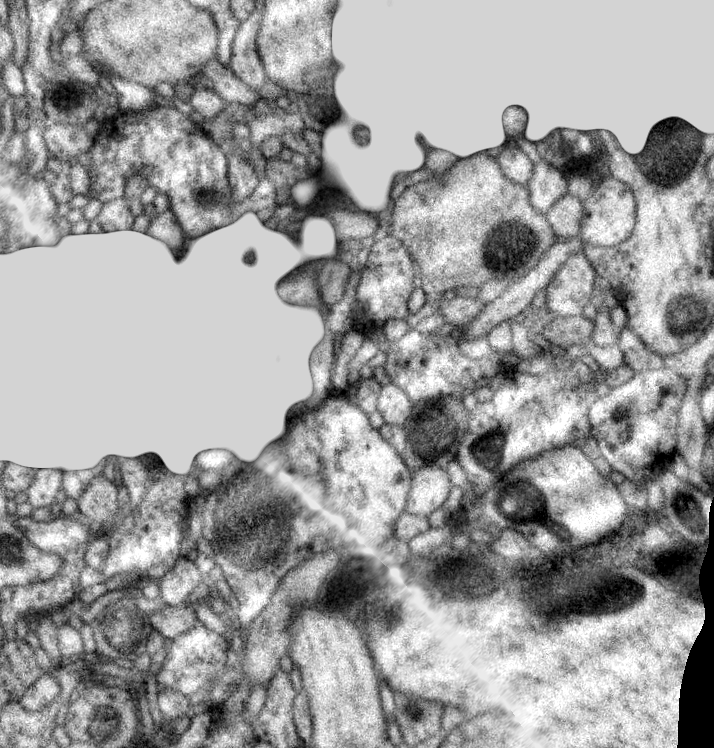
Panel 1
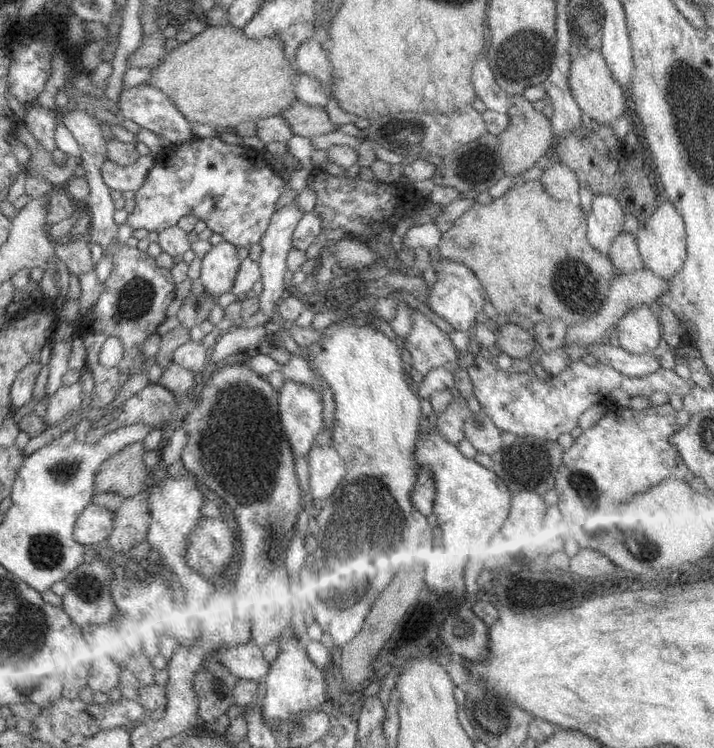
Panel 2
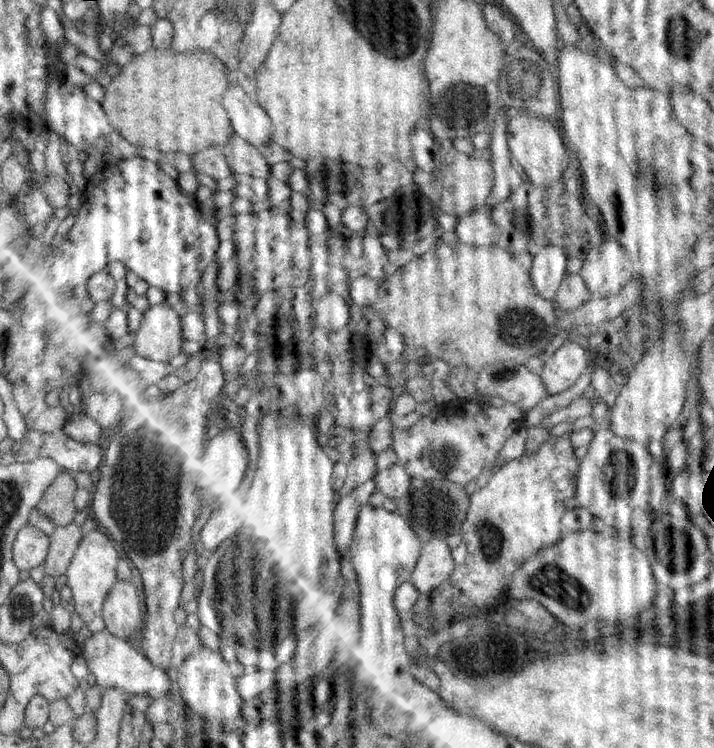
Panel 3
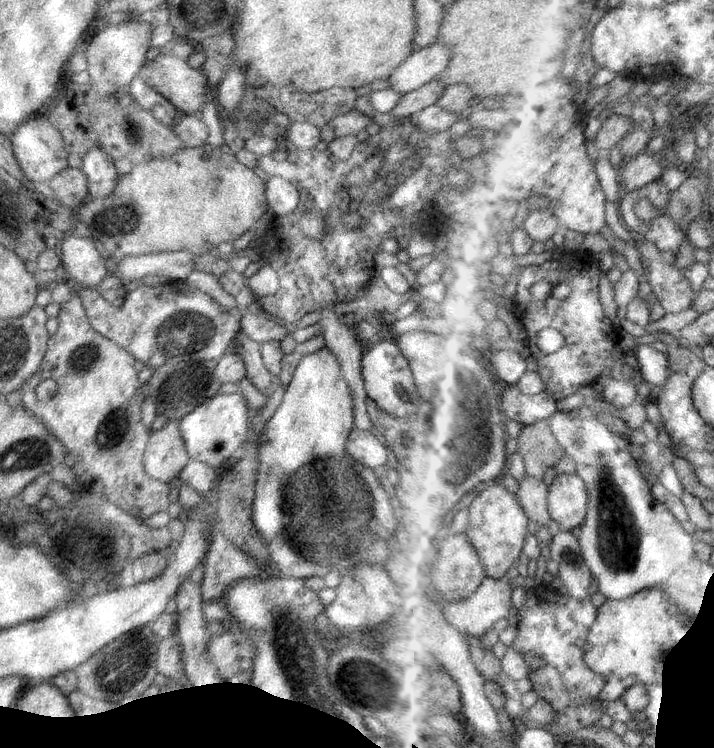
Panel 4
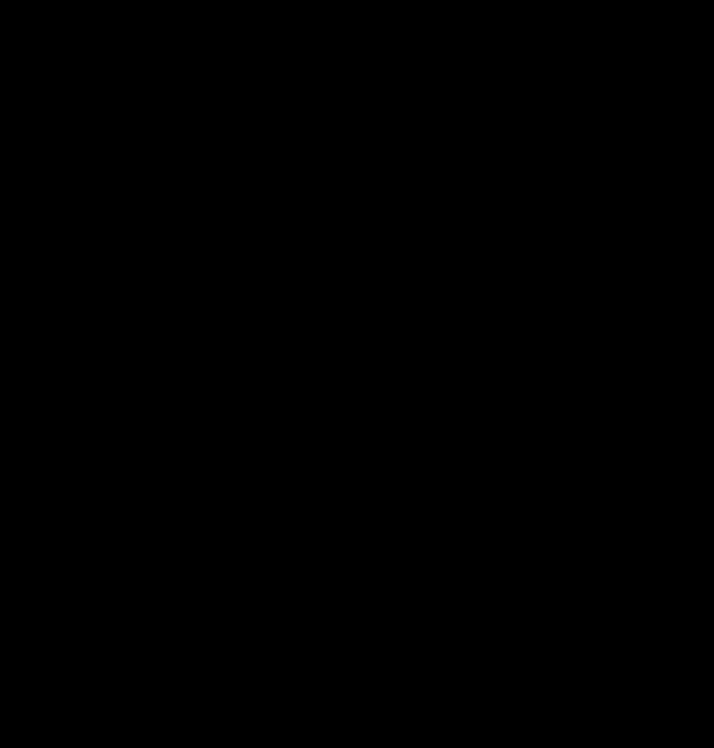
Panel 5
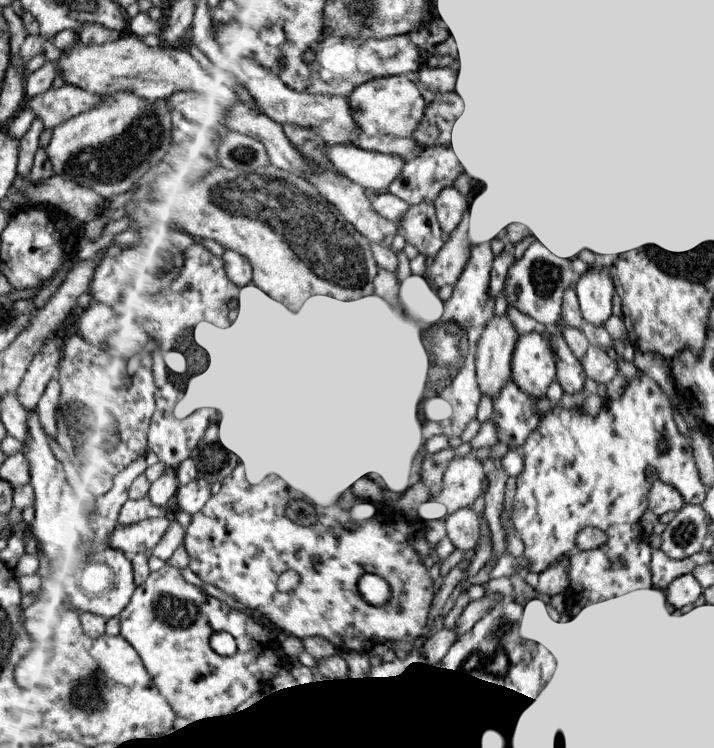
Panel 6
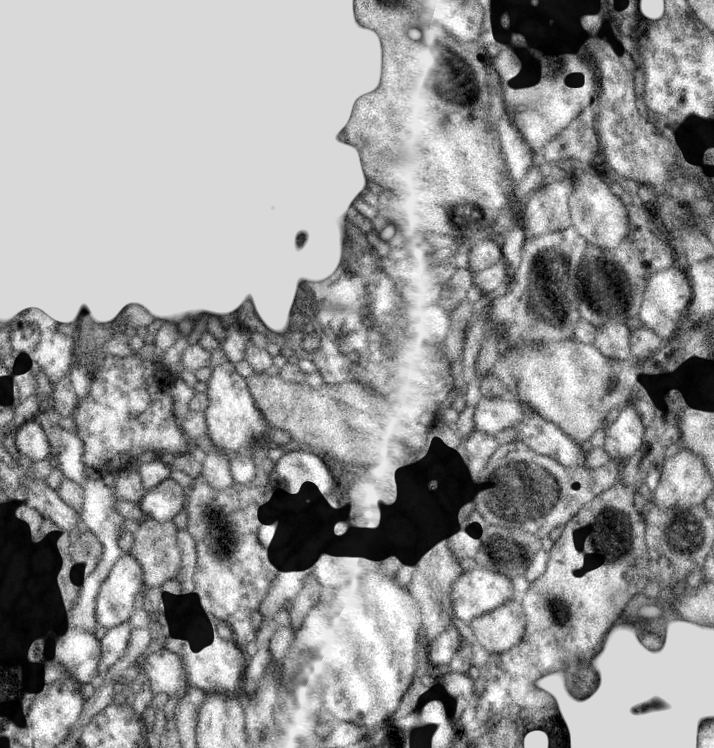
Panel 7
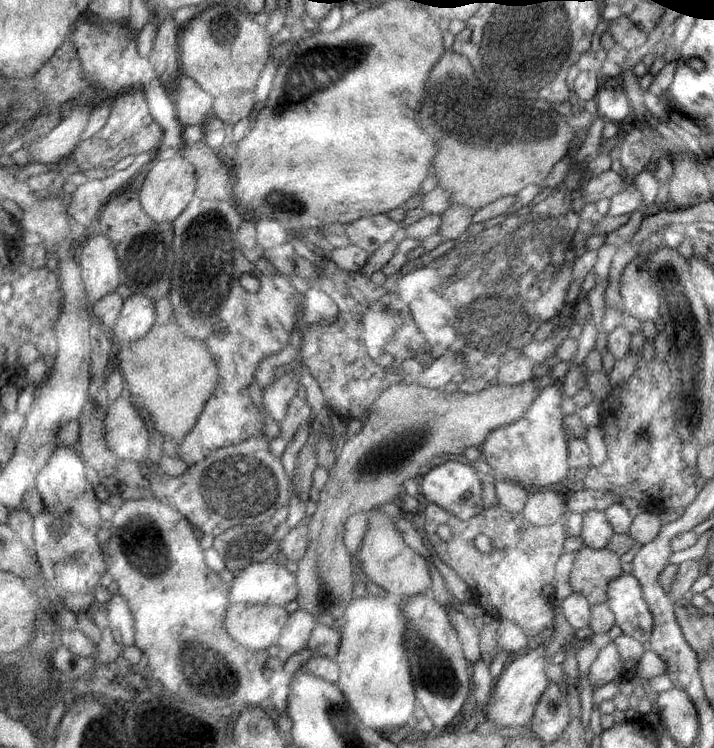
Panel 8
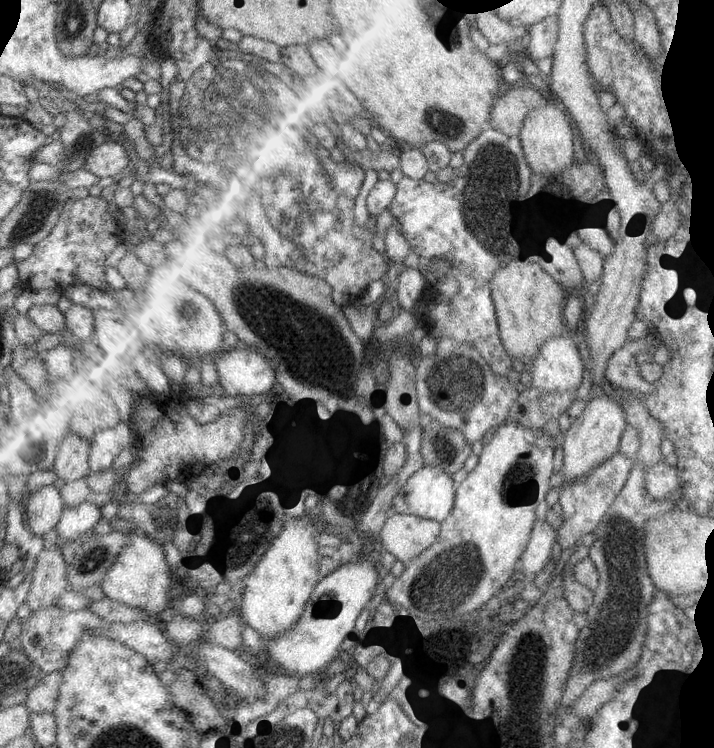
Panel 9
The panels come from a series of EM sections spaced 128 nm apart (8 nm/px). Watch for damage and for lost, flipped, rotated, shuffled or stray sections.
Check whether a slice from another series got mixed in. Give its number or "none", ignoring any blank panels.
6

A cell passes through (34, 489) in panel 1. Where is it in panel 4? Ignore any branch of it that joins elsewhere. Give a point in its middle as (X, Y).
(532, 492)

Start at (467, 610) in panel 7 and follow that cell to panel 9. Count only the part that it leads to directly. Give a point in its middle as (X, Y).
(426, 494)

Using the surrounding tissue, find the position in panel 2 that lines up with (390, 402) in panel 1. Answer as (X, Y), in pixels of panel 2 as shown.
(475, 424)

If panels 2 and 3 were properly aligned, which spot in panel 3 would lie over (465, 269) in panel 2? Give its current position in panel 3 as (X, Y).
(392, 318)

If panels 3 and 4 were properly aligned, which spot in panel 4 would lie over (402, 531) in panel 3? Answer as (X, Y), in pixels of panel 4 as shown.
(214, 406)

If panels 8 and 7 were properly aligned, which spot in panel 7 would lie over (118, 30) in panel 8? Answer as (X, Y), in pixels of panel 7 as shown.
(679, 58)

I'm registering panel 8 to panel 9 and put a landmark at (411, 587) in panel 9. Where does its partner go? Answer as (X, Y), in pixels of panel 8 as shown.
(237, 680)

